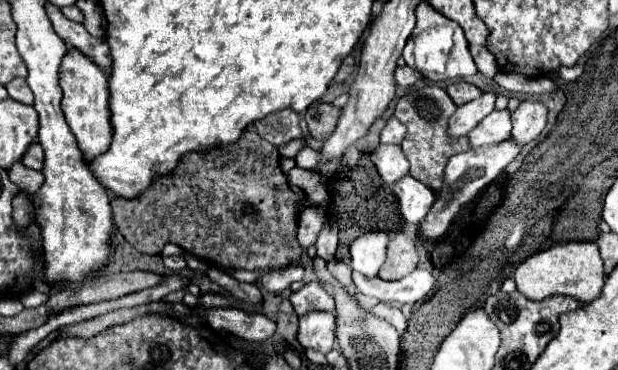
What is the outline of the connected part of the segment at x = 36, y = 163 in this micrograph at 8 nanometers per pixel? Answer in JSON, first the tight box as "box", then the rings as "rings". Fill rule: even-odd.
{"box":[20,141,44,169],"rings":[[[34,141],[28,151],[24,153],[24,157],[20,159],[22,165],[30,167],[30,169],[42,169],[42,163],[44,163],[44,153],[42,153],[42,147],[38,141]]]}

